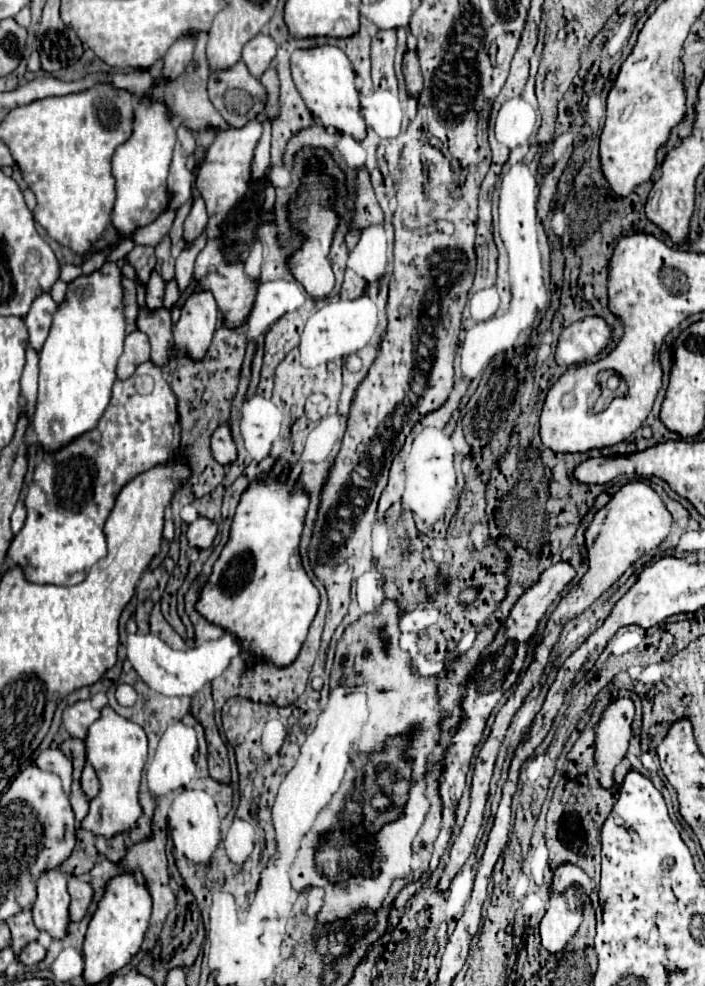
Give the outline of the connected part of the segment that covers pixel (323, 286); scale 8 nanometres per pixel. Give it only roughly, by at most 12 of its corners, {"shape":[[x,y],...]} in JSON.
{"shape":[[309,234],[289,270],[313,298],[331,294],[333,234]]}

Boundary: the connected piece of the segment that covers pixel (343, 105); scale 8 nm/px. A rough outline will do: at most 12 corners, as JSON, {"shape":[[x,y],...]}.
{"shape":[[337,46],[295,50],[291,72],[323,126],[367,136],[355,72]]}

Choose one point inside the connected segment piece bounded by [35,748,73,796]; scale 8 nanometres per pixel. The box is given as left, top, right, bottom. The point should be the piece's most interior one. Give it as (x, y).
(53, 760)

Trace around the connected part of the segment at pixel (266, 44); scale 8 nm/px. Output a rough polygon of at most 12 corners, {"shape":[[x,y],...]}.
{"shape":[[257,34],[243,48],[243,62],[259,78],[275,58],[277,44]]}

